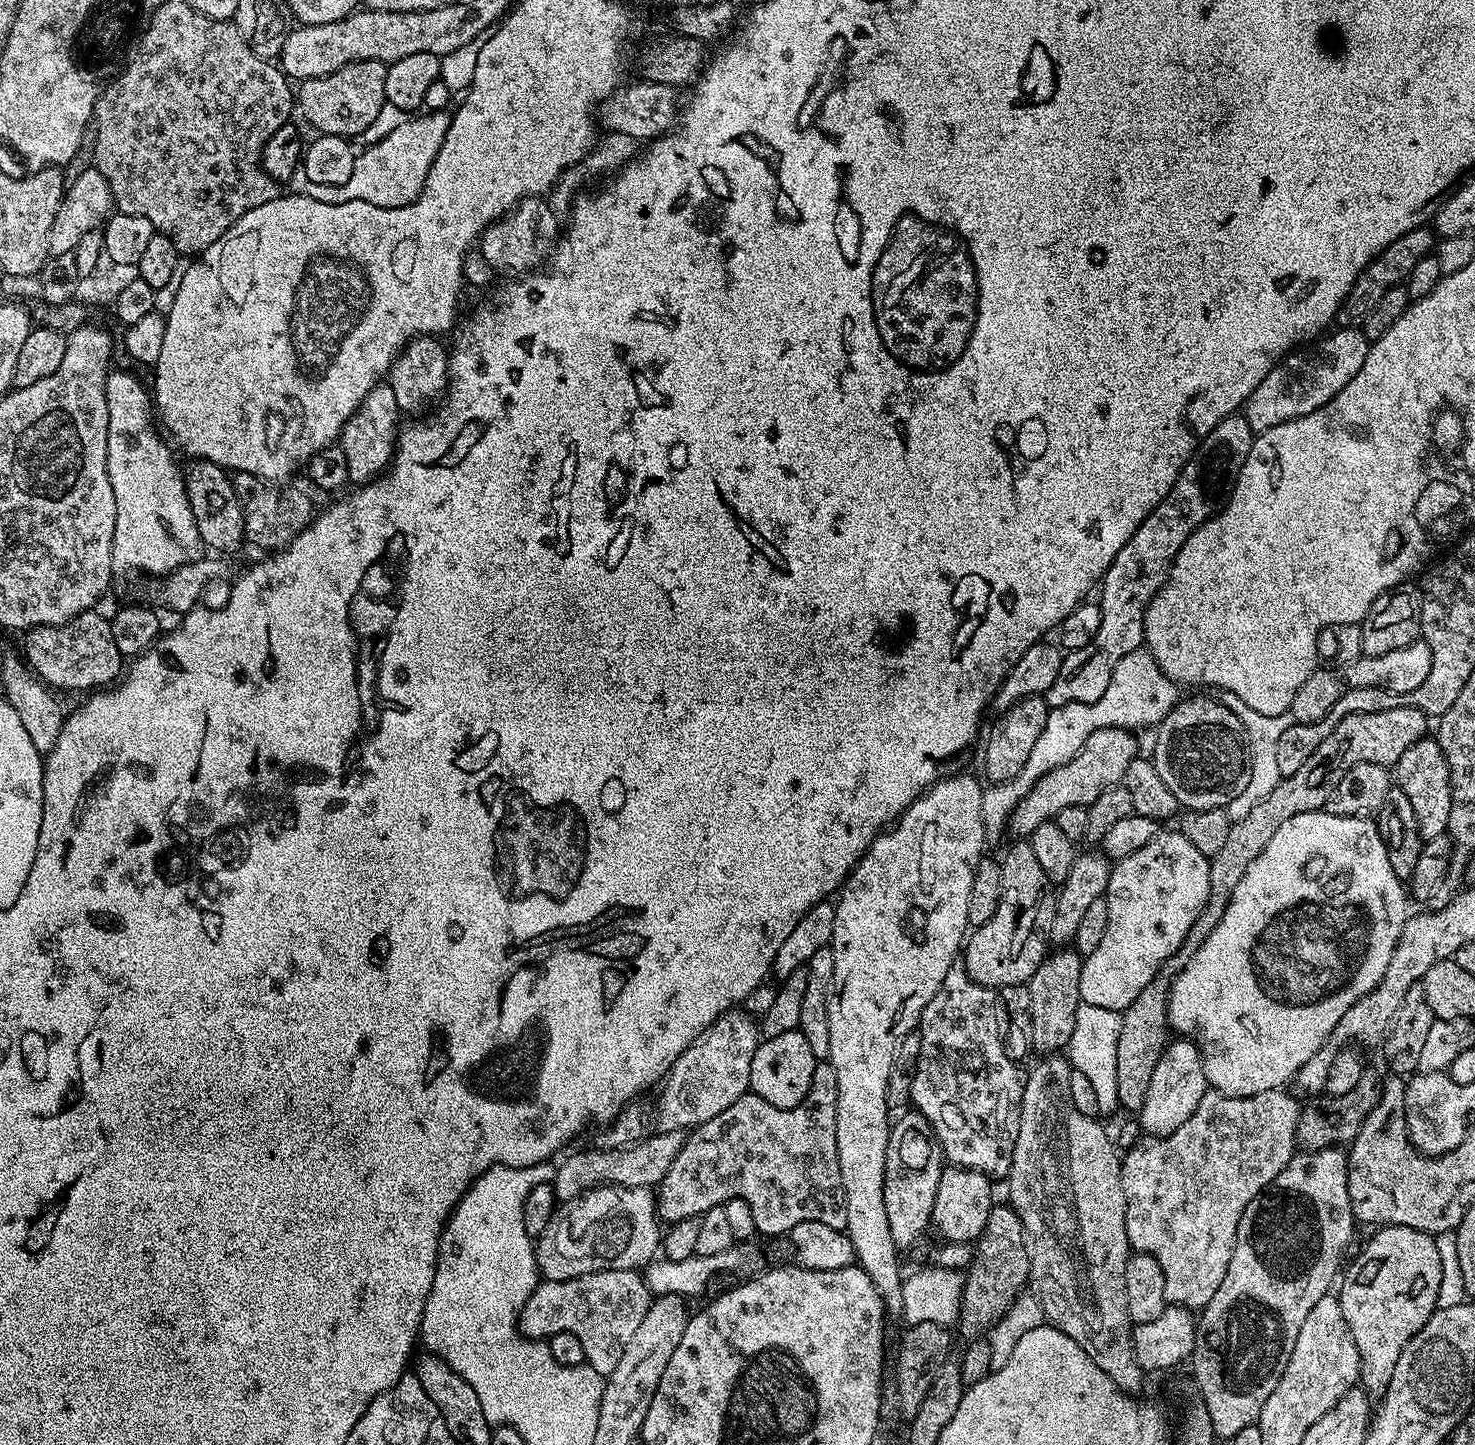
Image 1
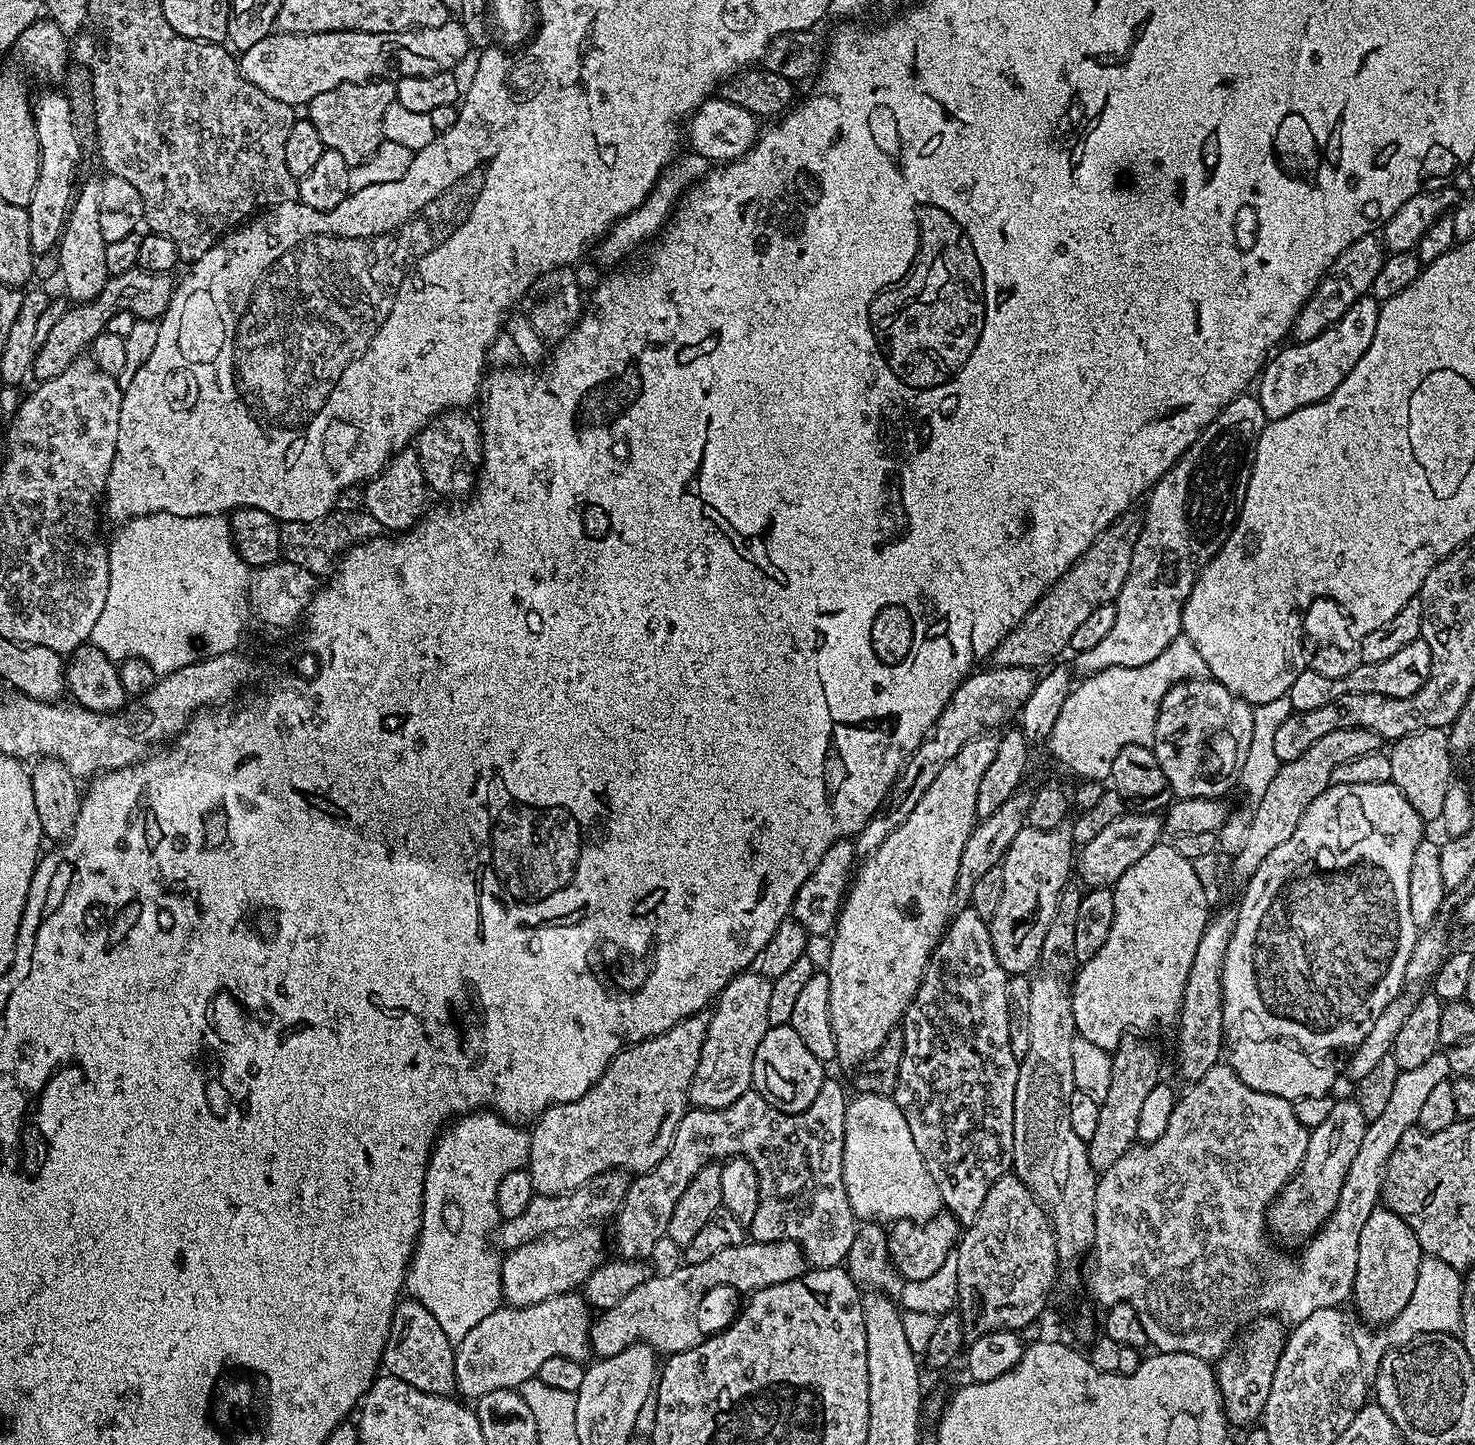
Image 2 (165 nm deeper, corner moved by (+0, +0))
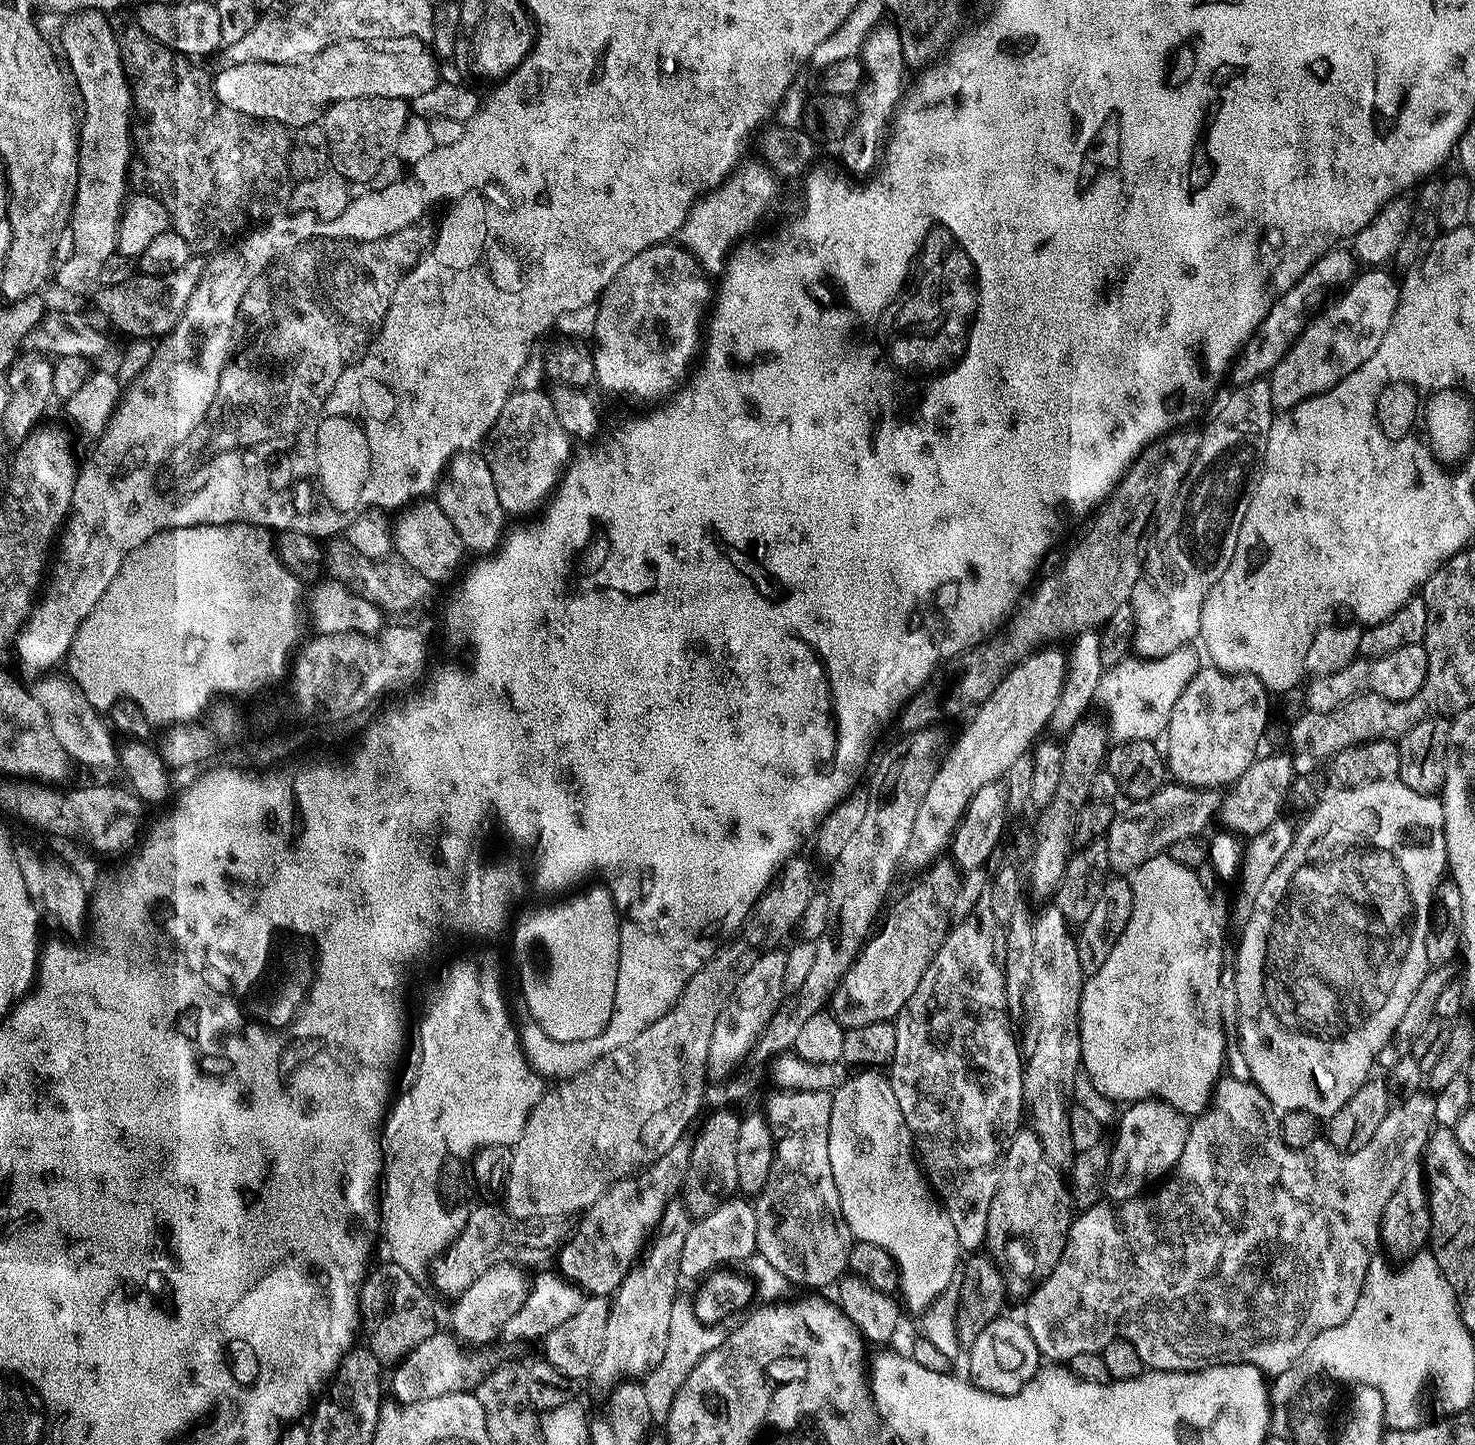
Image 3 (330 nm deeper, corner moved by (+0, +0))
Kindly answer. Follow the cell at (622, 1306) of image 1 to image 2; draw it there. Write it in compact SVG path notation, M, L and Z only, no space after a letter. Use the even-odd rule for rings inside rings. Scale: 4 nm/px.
M575 1291L551 1296L525 1308L501 1306L482 1318L482 1322L455 1345L456 1392L478 1398L490 1390L519 1389L521 1384L535 1377L546 1358L561 1356L587 1361L593 1355L590 1339L593 1327L594 1316L589 1303Z

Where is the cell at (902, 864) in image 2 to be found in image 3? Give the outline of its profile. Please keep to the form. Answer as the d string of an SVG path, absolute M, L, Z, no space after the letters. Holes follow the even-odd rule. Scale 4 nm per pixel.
M1041 647L1033 650L1019 662L1011 665L1004 677L998 682L998 686L985 700L980 701L972 721L965 726L951 750L950 756L942 760L937 767L934 778L930 782L930 790L926 790L926 798L922 798L922 806L918 806L918 818L914 818L914 852L923 862L931 862L941 855L940 852L949 847L952 838L956 834L956 827L960 825L960 819L964 817L966 806L974 794L982 790L982 786L990 786L997 783L1010 770L1010 765L1022 756L1029 755L1030 749L1037 743L1039 734L1043 728L1050 724L1054 706L1058 706L1058 698L1062 694L1064 680L1068 677L1068 657L1064 652L1060 653L1056 648Z

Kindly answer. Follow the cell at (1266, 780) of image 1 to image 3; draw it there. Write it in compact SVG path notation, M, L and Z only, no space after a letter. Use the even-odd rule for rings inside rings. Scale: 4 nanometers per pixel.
M1185 646L1165 656L1129 658L1107 669L1100 680L1099 695L1110 706L1110 732L1120 740L1159 741L1165 735L1168 719L1181 689L1188 684L1193 671L1201 667L1195 647Z

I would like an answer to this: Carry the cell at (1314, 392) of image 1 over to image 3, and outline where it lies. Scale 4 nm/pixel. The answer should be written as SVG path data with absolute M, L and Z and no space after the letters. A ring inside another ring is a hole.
M1388 270L1361 271L1339 293L1341 296L1337 300L1329 299L1309 319L1282 362L1278 362L1267 377L1273 409L1293 408L1306 398L1330 390L1342 382L1346 374L1354 374L1354 370L1358 370L1358 366L1378 350L1382 338L1386 338L1386 330L1390 330L1400 297L1397 277L1384 271Z

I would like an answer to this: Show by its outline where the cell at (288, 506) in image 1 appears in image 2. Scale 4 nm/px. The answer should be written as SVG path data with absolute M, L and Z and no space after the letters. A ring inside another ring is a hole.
M333 510L321 520L315 520L309 524L306 522L281 523L280 551L283 559L288 560L294 566L302 566L302 570L324 574L335 565L342 553L351 548L353 544L358 544L362 540L370 540L373 536L381 535L381 532L378 518L374 518L366 511Z

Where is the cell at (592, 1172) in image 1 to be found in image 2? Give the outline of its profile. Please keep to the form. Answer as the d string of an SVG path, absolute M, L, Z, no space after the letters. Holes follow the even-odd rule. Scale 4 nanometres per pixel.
M613 1170L598 1174L586 1185L587 1190L581 1191L579 1194L569 1194L566 1196L542 1196L537 1194L532 1197L530 1206L526 1206L526 1210L522 1210L522 1214L518 1214L518 1218L501 1220L496 1225L494 1233L495 1247L500 1250L511 1250L523 1244L541 1240L543 1236L559 1233L561 1230L575 1229L578 1224L576 1216L581 1216L584 1219L581 1221L584 1222L595 1221L592 1219L596 1216L596 1208L592 1205L592 1196L588 1191L597 1192L600 1195L600 1212L604 1216L609 1215L608 1217L611 1217L620 1211L622 1202L628 1193L629 1183L630 1176L627 1171Z

